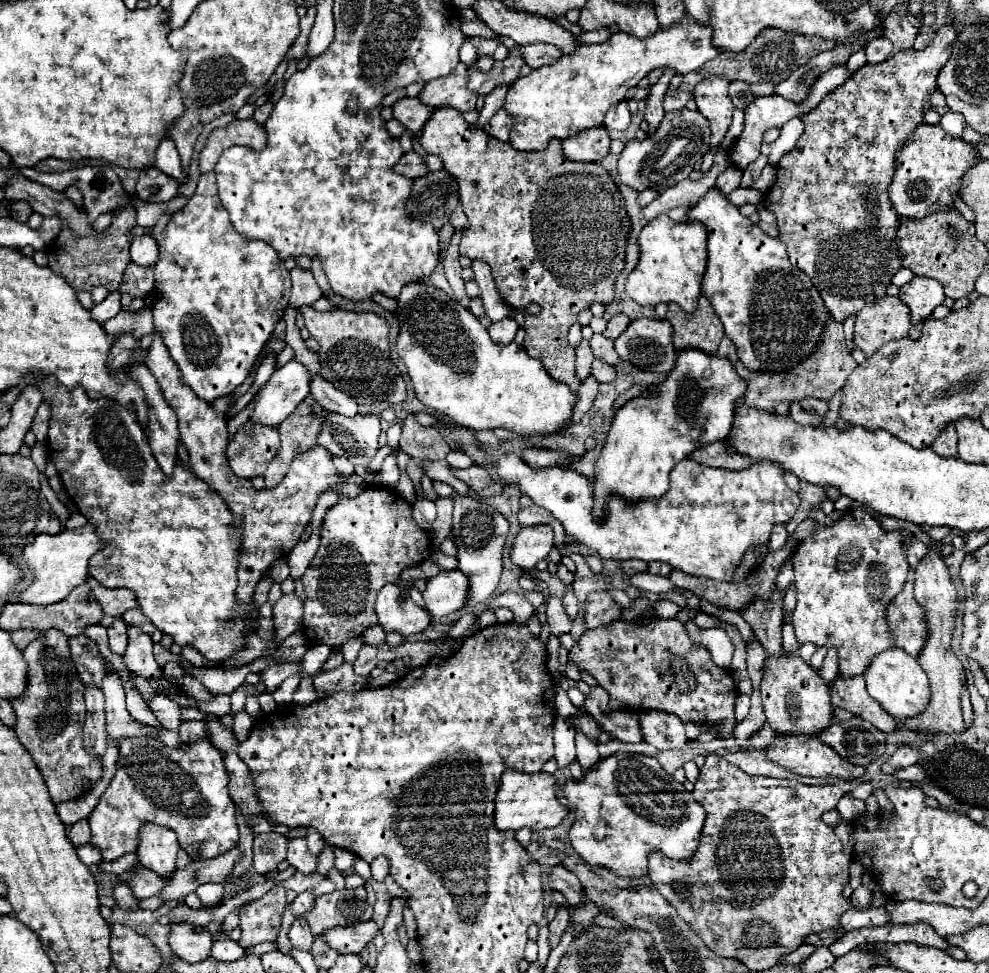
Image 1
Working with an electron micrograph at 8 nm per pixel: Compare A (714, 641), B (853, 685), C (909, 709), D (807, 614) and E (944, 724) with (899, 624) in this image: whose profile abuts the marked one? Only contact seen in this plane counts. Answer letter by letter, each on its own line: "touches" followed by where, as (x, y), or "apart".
A: apart
B: apart
C: touches (906, 652)
D: touches (887, 608)
E: touches (924, 614)

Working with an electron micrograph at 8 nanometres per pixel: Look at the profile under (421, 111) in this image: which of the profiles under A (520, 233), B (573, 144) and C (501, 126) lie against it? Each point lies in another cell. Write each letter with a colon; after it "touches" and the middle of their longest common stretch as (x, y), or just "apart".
A: touches (427, 121)
B: apart
C: apart

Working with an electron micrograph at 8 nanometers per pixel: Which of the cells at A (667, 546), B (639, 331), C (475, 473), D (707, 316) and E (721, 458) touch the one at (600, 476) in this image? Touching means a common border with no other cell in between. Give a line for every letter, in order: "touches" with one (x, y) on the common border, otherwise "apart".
A: touches (627, 500)
B: touches (674, 365)
C: apart
D: touches (697, 349)
E: touches (704, 445)

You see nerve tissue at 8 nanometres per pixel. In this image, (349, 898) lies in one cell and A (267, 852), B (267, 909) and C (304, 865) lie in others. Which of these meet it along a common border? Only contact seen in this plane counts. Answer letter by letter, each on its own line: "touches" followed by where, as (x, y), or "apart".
A: apart
B: apart
C: apart

